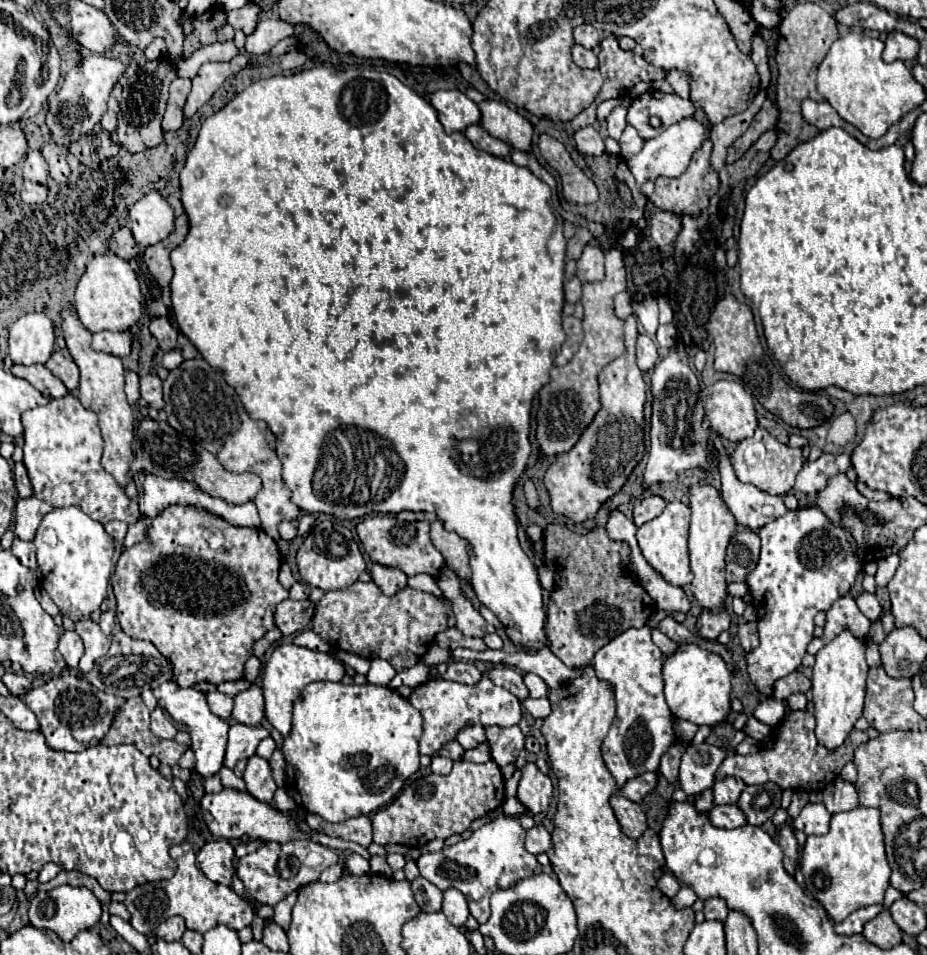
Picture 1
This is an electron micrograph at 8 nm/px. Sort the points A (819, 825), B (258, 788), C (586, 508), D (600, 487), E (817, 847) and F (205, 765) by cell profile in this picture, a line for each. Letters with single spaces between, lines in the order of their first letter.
A
B
C D
E
F

